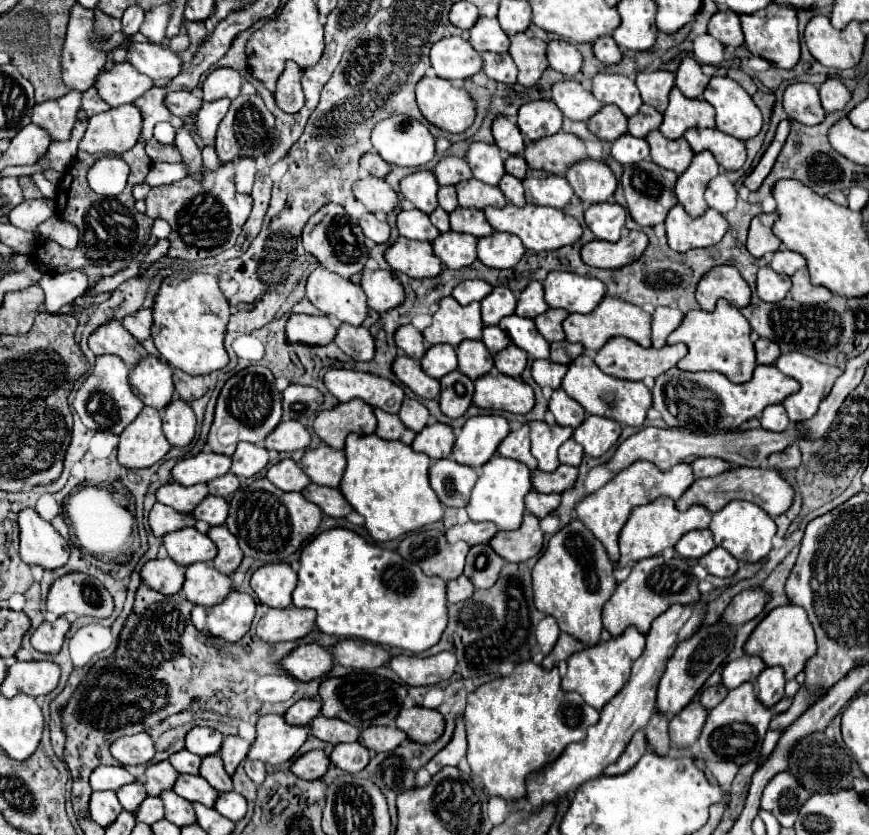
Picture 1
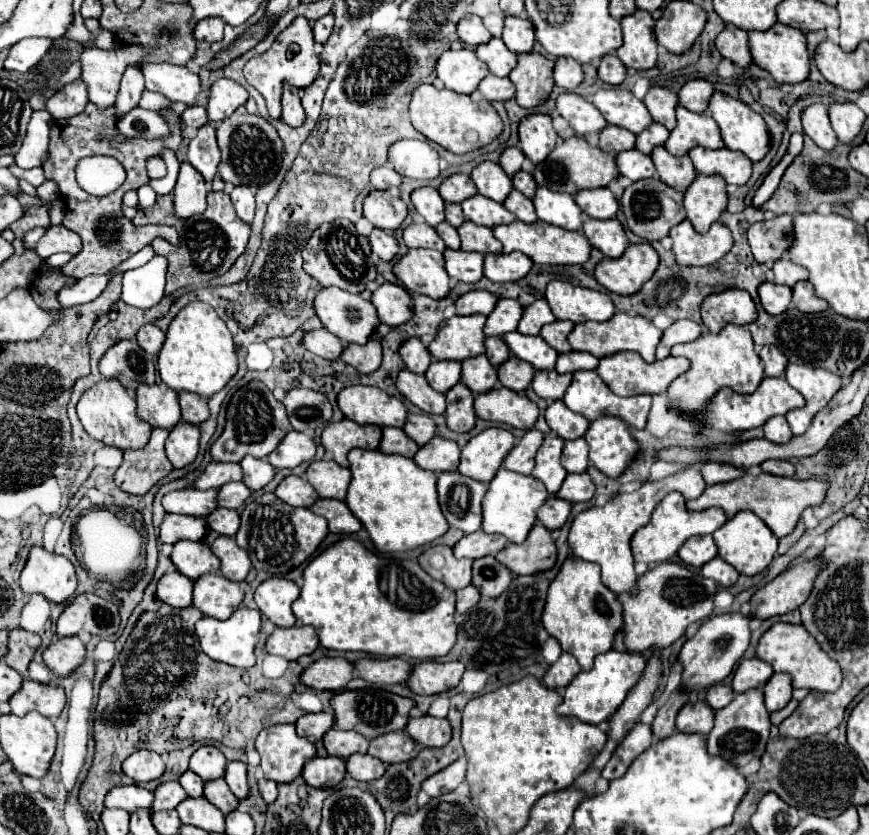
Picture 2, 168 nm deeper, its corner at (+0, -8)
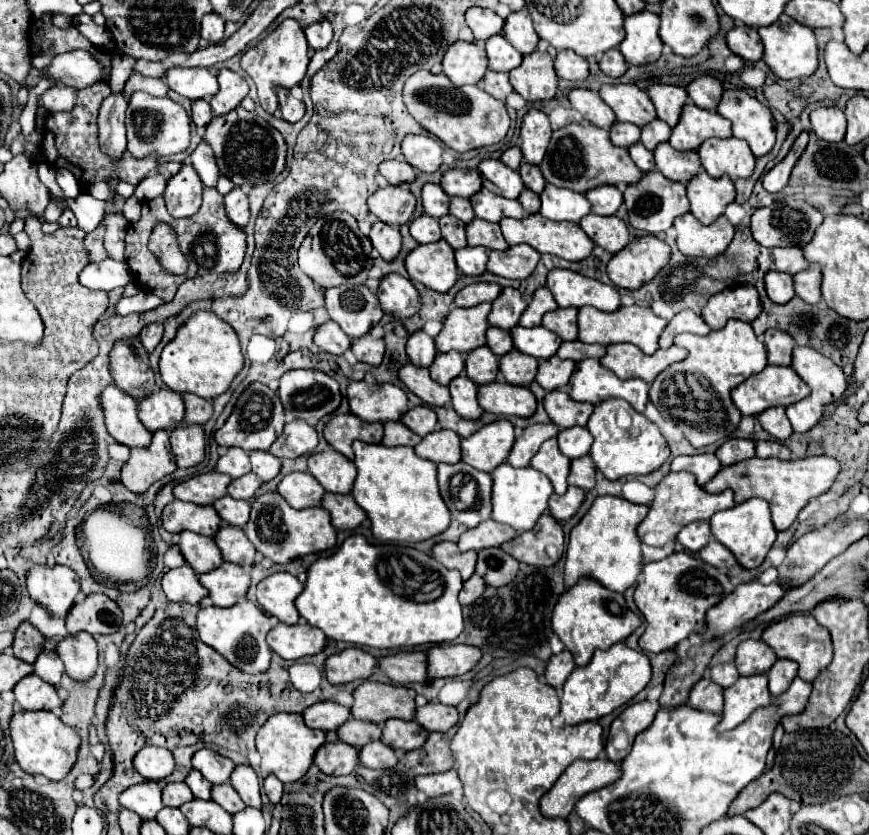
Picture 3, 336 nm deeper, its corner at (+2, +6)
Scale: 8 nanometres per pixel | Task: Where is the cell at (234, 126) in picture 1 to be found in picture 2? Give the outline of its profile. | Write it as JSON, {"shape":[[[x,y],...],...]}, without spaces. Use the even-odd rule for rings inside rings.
{"shape":[[[244,106],[236,108],[232,116],[222,120],[216,130],[218,146],[222,150],[222,160],[218,164],[218,174],[224,182],[238,184],[266,184],[280,168],[280,152],[284,150],[276,128],[258,114],[248,114]]]}

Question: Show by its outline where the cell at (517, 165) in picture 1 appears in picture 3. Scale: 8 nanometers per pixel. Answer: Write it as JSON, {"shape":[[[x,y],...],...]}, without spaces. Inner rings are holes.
{"shape":[[[522,162],[522,166],[520,166],[518,172],[520,172],[526,188],[530,188],[530,190],[536,192],[536,194],[542,194],[546,182],[544,182],[544,176],[540,174],[540,168],[538,168],[538,166],[528,164],[528,162]]]}

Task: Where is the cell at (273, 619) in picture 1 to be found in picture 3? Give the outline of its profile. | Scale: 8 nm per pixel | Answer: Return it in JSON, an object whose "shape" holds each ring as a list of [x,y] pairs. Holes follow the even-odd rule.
{"shape":[[[276,624],[268,632],[268,646],[284,660],[300,660],[324,650],[326,634],[310,624]]]}

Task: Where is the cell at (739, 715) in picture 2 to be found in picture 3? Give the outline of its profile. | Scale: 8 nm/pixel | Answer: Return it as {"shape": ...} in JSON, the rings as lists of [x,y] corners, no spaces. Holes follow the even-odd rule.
{"shape":[[[766,674],[740,676],[730,688],[724,690],[724,712],[718,730],[734,730],[742,722],[750,718],[750,714],[772,702],[772,694],[768,692]]]}

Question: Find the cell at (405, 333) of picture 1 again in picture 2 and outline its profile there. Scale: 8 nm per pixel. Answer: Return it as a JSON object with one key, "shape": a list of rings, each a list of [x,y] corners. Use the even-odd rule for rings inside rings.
{"shape":[[[408,338],[402,346],[400,346],[400,356],[406,364],[408,370],[416,372],[416,374],[424,374],[432,362],[432,356],[428,352],[428,348],[420,342],[420,338]]]}

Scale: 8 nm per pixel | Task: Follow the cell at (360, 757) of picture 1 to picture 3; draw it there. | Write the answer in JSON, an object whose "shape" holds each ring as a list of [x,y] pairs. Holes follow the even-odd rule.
{"shape":[[[370,742],[360,750],[360,764],[366,768],[394,768],[398,762],[396,750],[382,742]]]}

